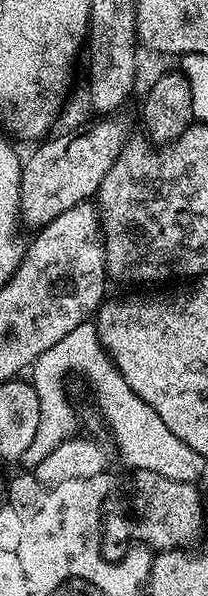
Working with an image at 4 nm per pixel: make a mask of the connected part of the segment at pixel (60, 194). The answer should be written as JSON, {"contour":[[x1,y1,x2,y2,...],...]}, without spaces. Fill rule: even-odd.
{"contour":[[99,116,75,135,59,134,40,141,28,158,22,159,23,171,19,177,19,216,24,227,38,228,57,220,61,212,69,212,77,204,94,199,99,192,105,172,127,143,129,131,123,116]]}

